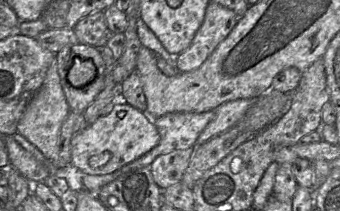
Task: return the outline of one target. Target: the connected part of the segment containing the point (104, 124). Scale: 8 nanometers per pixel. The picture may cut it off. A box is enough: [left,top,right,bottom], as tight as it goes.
[71,98,160,174]

